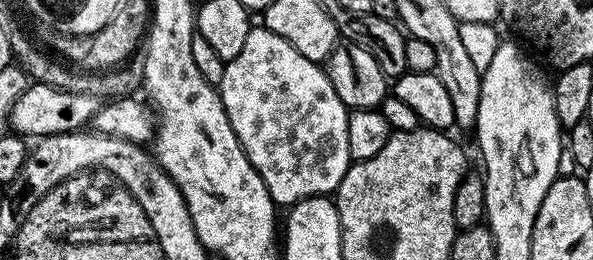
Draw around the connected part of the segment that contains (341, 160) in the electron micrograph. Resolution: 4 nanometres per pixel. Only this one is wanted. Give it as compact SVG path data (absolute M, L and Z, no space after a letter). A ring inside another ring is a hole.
M249 27L246 42L238 58L224 65L222 82L218 86L220 101L226 110L226 118L254 170L262 178L272 203L277 206L293 206L311 196L335 193L342 182L350 158L350 145L346 139L346 122L350 109L334 94L334 86L328 73L317 61L306 58L269 28Z

